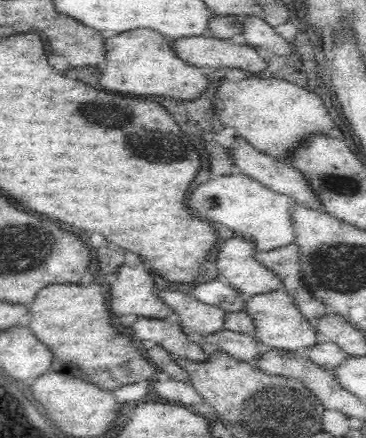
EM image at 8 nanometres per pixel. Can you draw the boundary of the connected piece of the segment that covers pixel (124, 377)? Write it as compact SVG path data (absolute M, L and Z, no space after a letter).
M96 278L87 286L81 284L50 284L39 290L38 296L31 305L32 318L29 326L43 343L49 345L55 355L55 362L50 370L67 372L78 376L87 382L103 387L105 390L114 391L116 388L141 382L142 380L153 381L154 375L159 368L151 362L144 350L138 346L135 336L130 329L126 329L117 321L110 306L109 285L103 280Z

